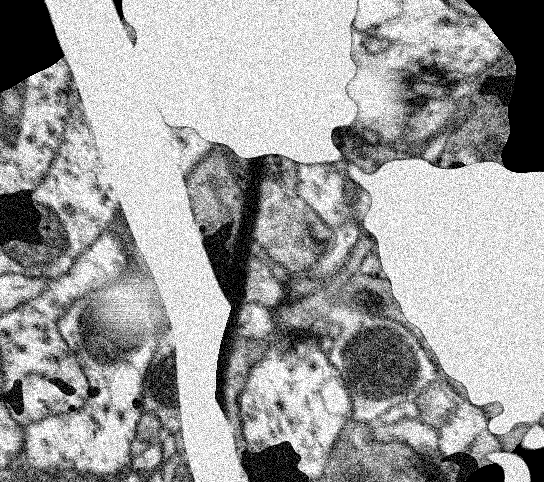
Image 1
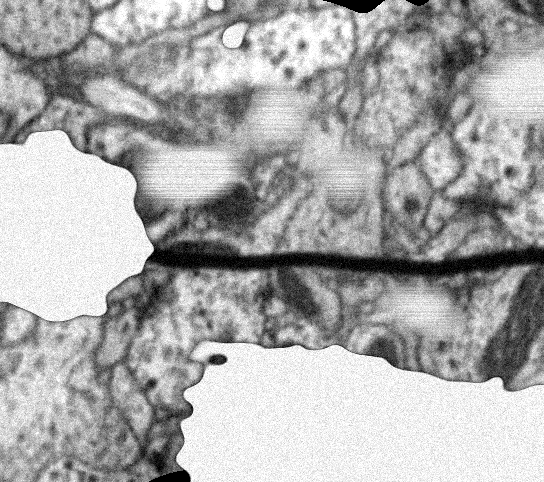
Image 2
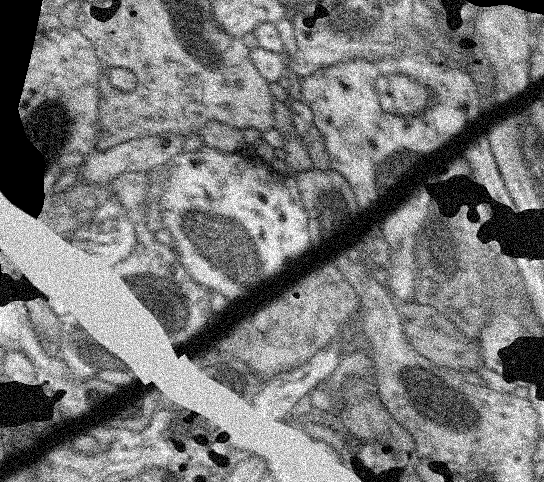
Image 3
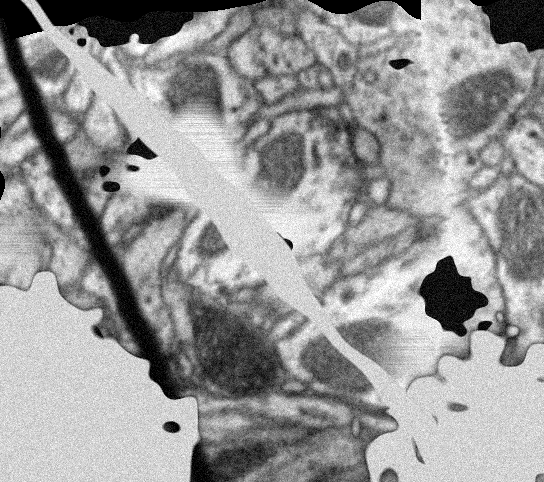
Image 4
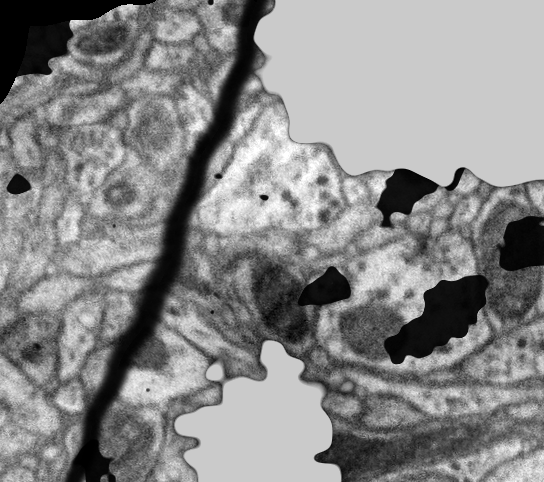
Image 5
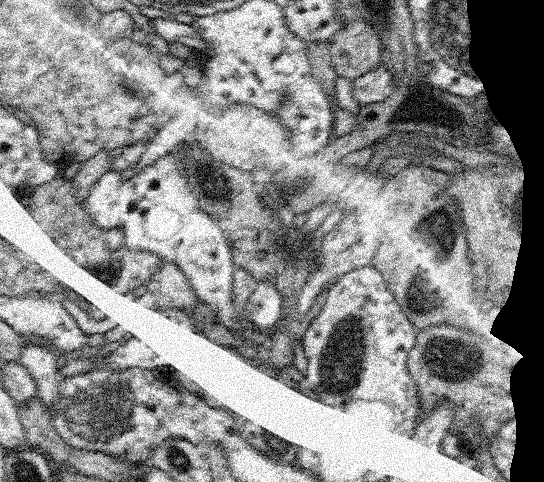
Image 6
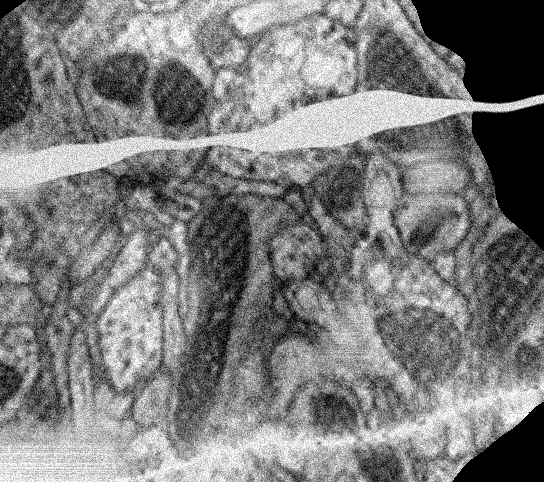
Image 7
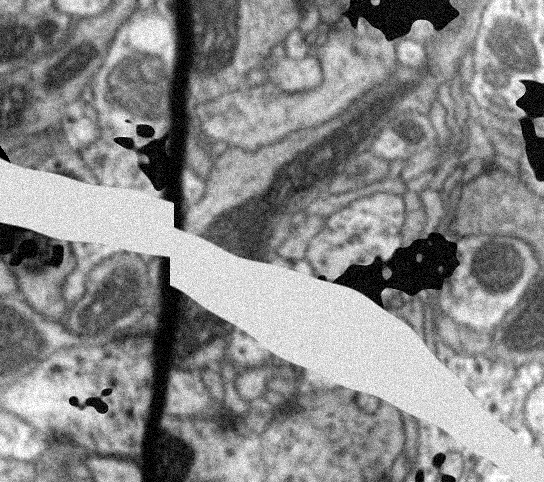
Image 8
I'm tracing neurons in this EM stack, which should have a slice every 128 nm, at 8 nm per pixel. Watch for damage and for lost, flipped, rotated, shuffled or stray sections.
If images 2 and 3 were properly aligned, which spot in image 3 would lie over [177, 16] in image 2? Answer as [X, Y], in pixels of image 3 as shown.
[534, 186]

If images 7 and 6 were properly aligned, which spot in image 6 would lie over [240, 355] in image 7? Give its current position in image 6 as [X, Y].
[197, 217]

